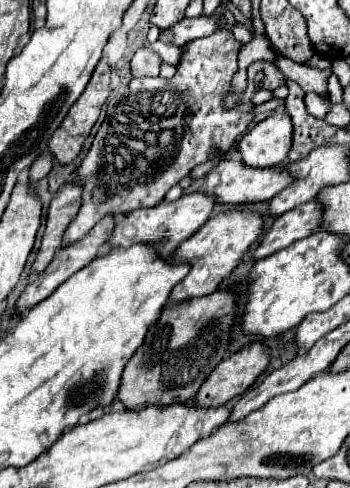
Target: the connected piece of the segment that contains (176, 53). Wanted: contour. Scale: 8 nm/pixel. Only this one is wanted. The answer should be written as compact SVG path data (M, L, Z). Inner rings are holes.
M154 42L154 44L146 44L146 48L150 48L152 52L160 54L160 58L162 58L164 62L178 64L178 60L180 60L180 48L176 48L176 46L162 44L162 42Z

